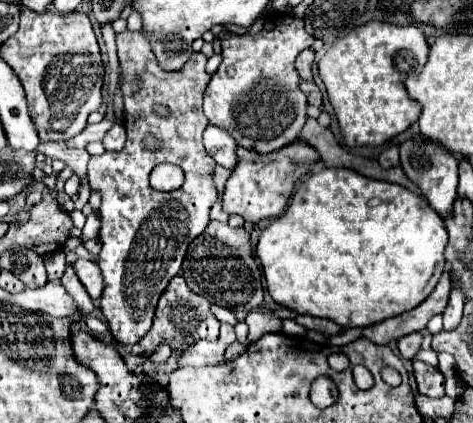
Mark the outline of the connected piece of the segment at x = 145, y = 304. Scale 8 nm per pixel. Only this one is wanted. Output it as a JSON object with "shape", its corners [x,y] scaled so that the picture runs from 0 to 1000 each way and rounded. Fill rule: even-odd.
{"shape":[[[258,73],[245,83],[249,106],[249,139],[258,163],[258,234],[262,234],[262,300],[266,300],[266,343],[249,359],[222,357],[211,371],[195,371],[186,390],[190,414],[190,447],[207,452],[216,466],[216,485],[207,494],[211,504],[211,574],[216,593],[207,603],[207,626],[220,650],[220,688],[207,712],[220,749],[228,754],[233,783],[245,797],[245,806],[275,816],[288,811],[321,768],[321,745],[334,716],[334,702],[359,669],[359,660],[381,641],[389,603],[397,579],[440,537],[444,518],[444,489],[461,475],[461,447],[452,437],[452,395],[457,381],[440,366],[427,338],[427,314],[440,296],[436,272],[427,267],[427,225],[431,210],[444,196],[444,173],[436,168],[440,135],[427,121],[410,121],[393,154],[381,168],[347,168],[317,111],[317,92],[304,73]],[[326,248],[351,248],[359,258],[359,277],[334,277],[326,272]],[[309,314],[330,319],[342,333],[342,348],[334,357],[309,357],[300,348],[300,324]],[[334,385],[368,385],[381,390],[393,409],[389,437],[359,456],[334,456],[317,442],[313,418],[317,404]]]}

